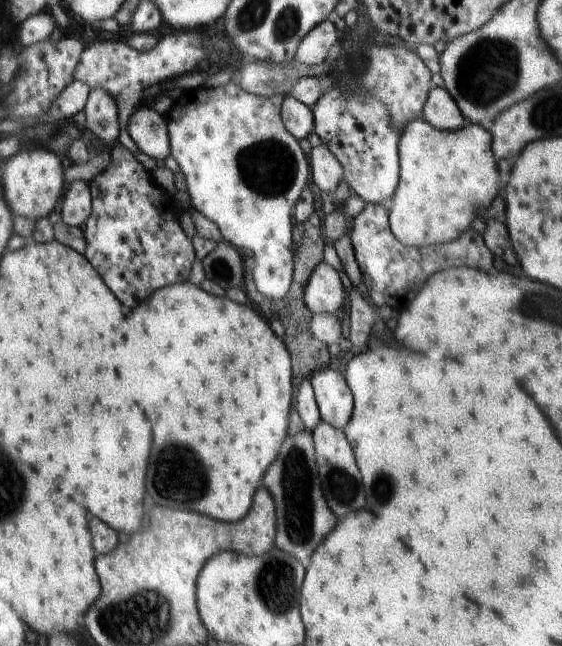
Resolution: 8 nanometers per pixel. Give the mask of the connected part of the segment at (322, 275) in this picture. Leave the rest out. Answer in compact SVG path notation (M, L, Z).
M320 262L309 276L303 292L303 301L308 310L315 314L334 315L344 302L347 291L334 267Z

